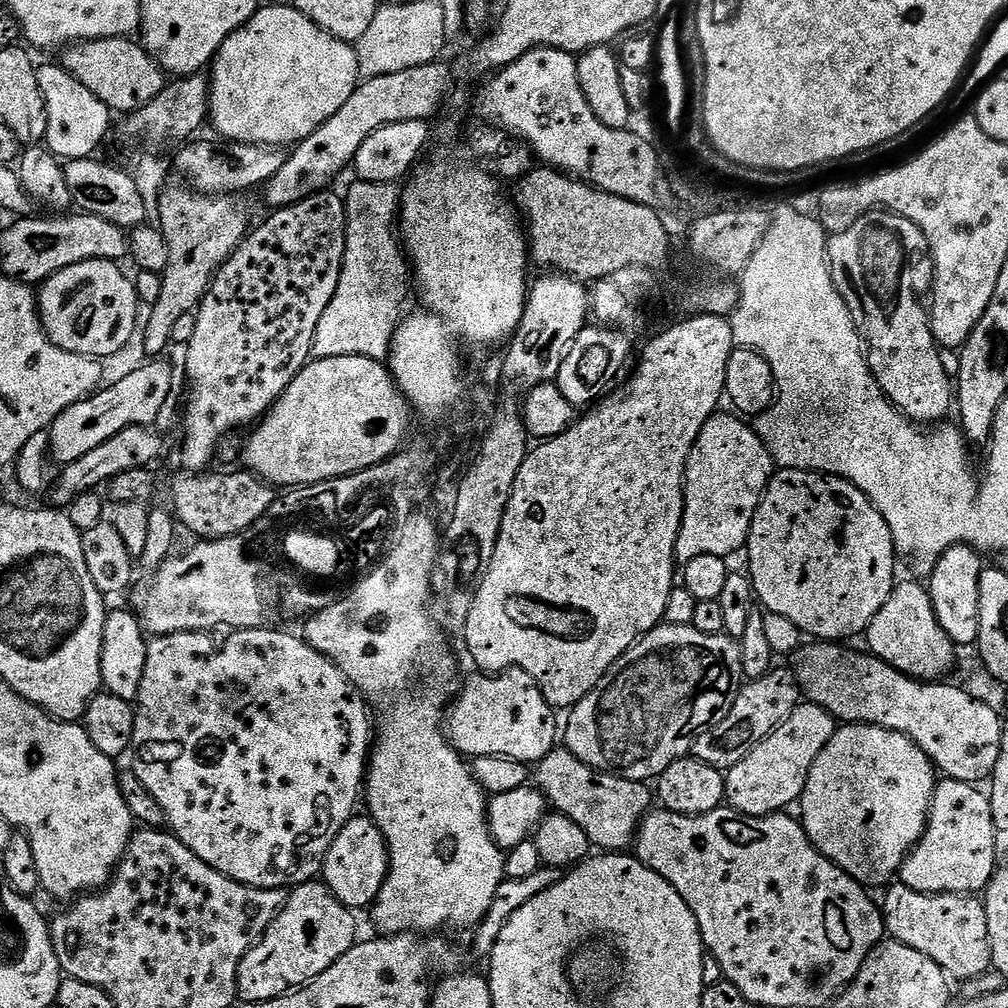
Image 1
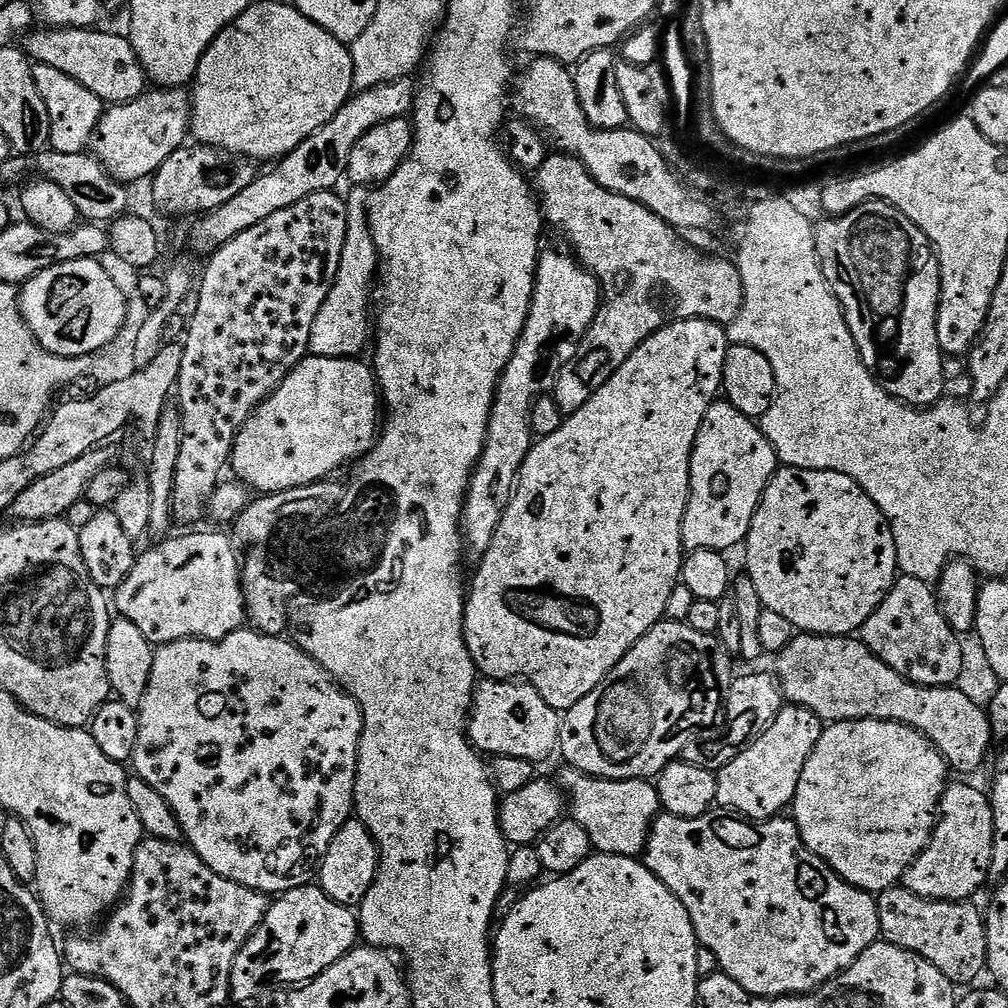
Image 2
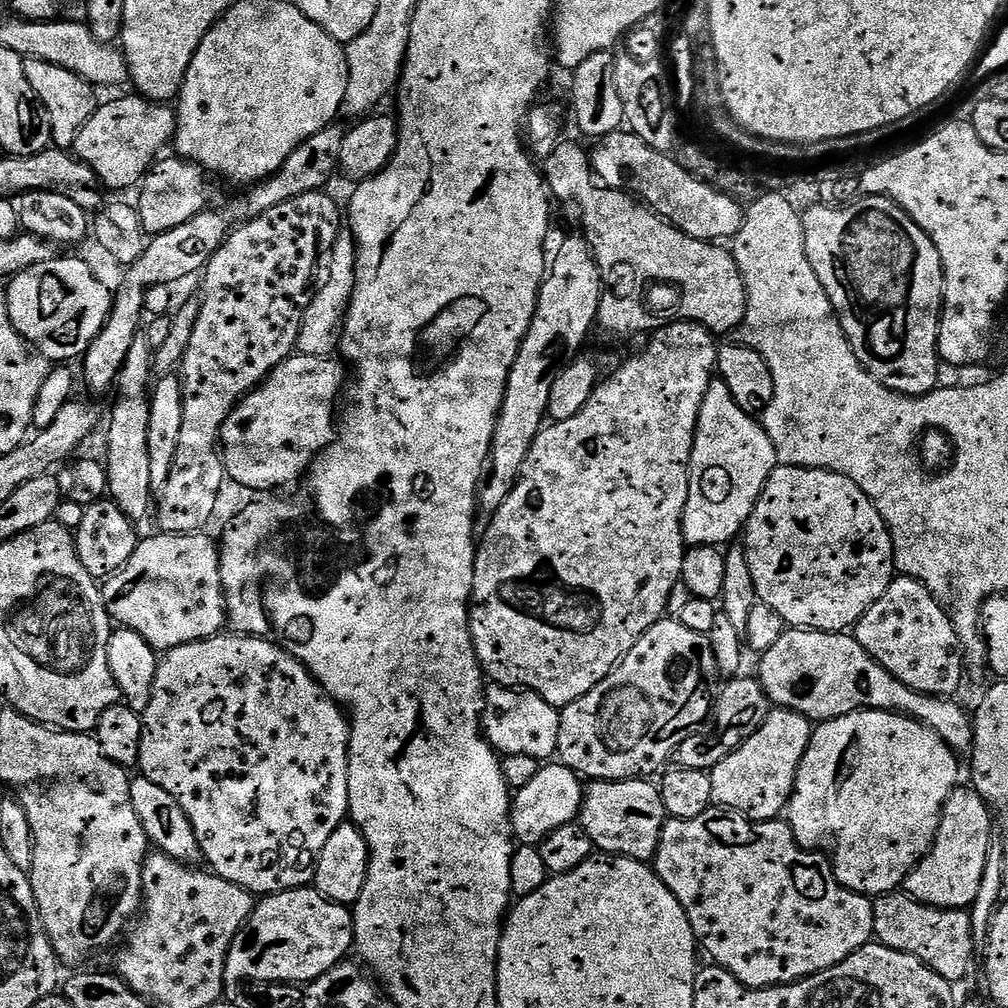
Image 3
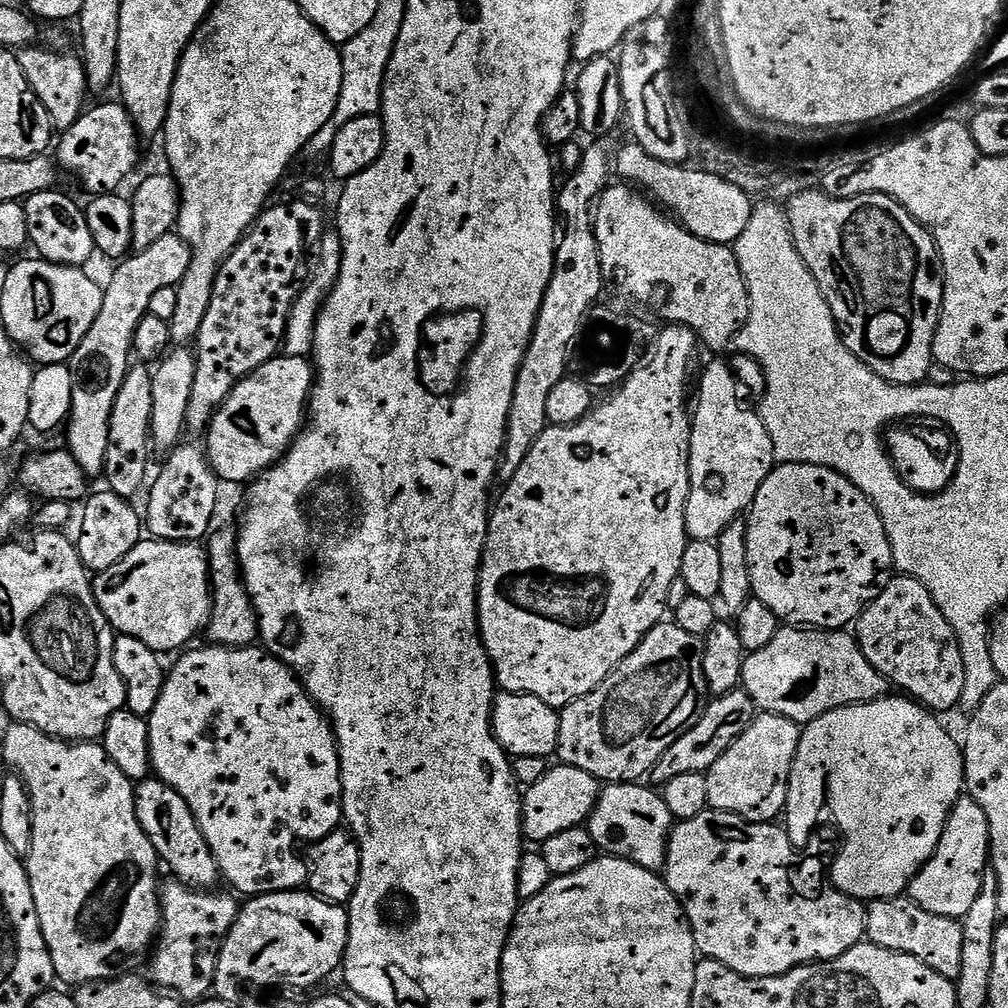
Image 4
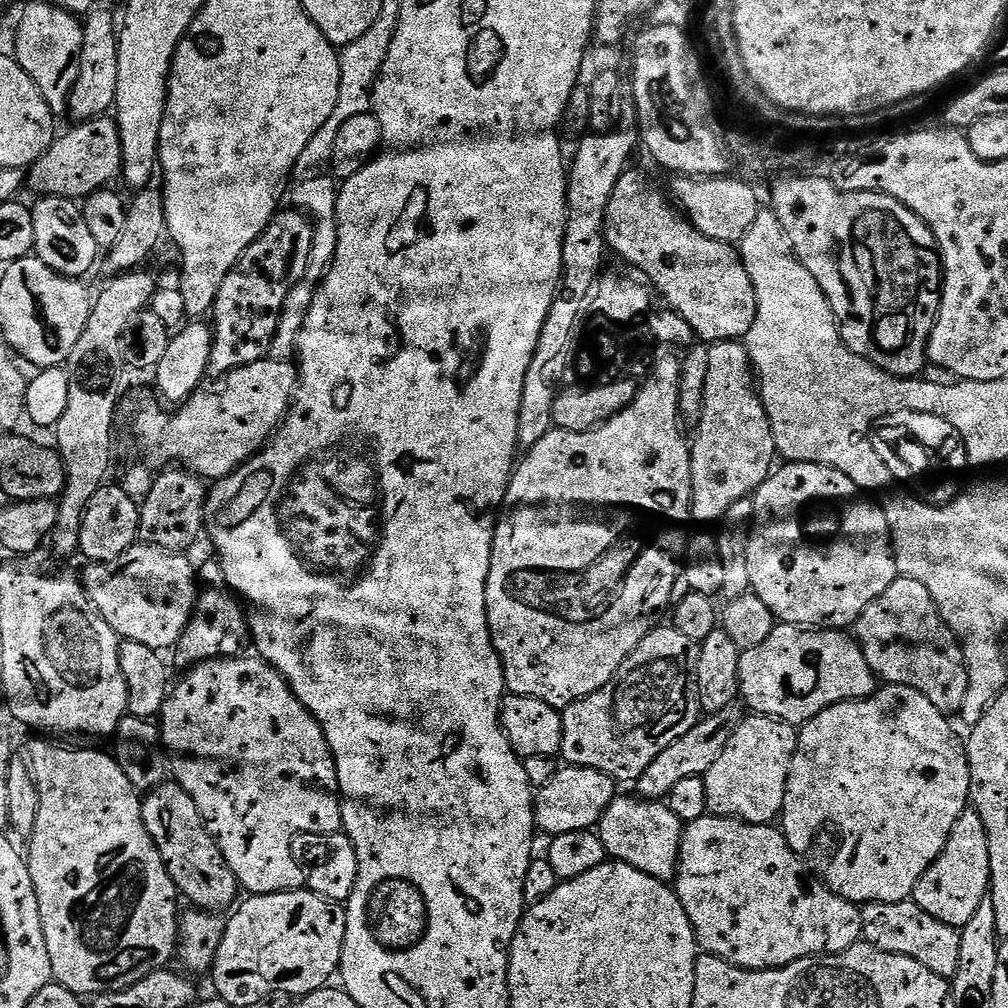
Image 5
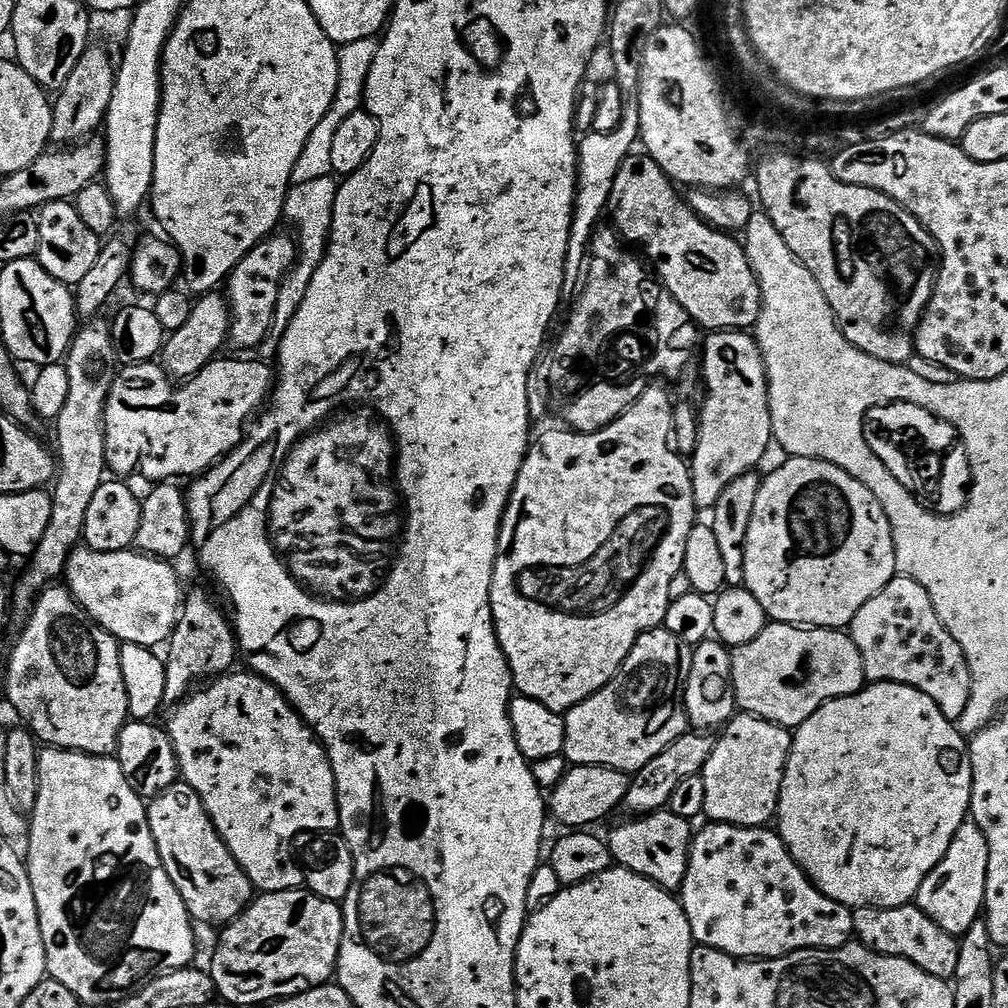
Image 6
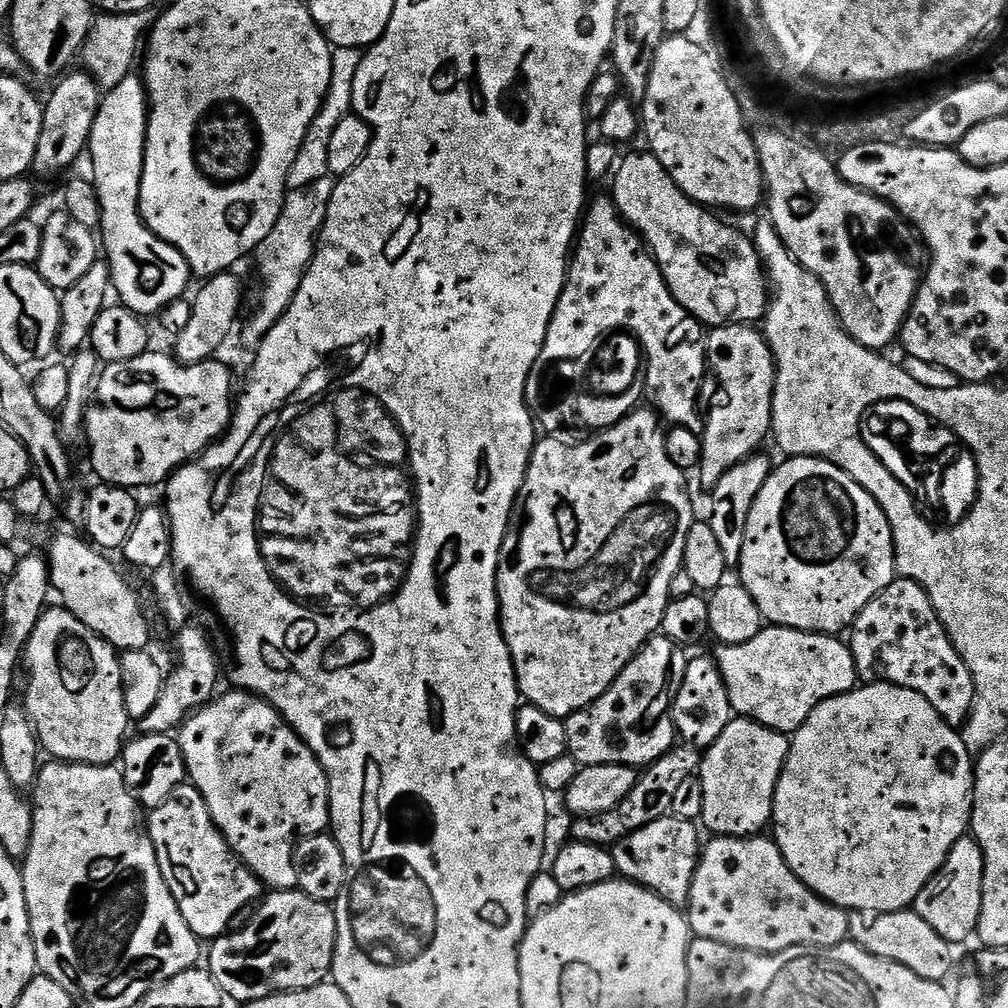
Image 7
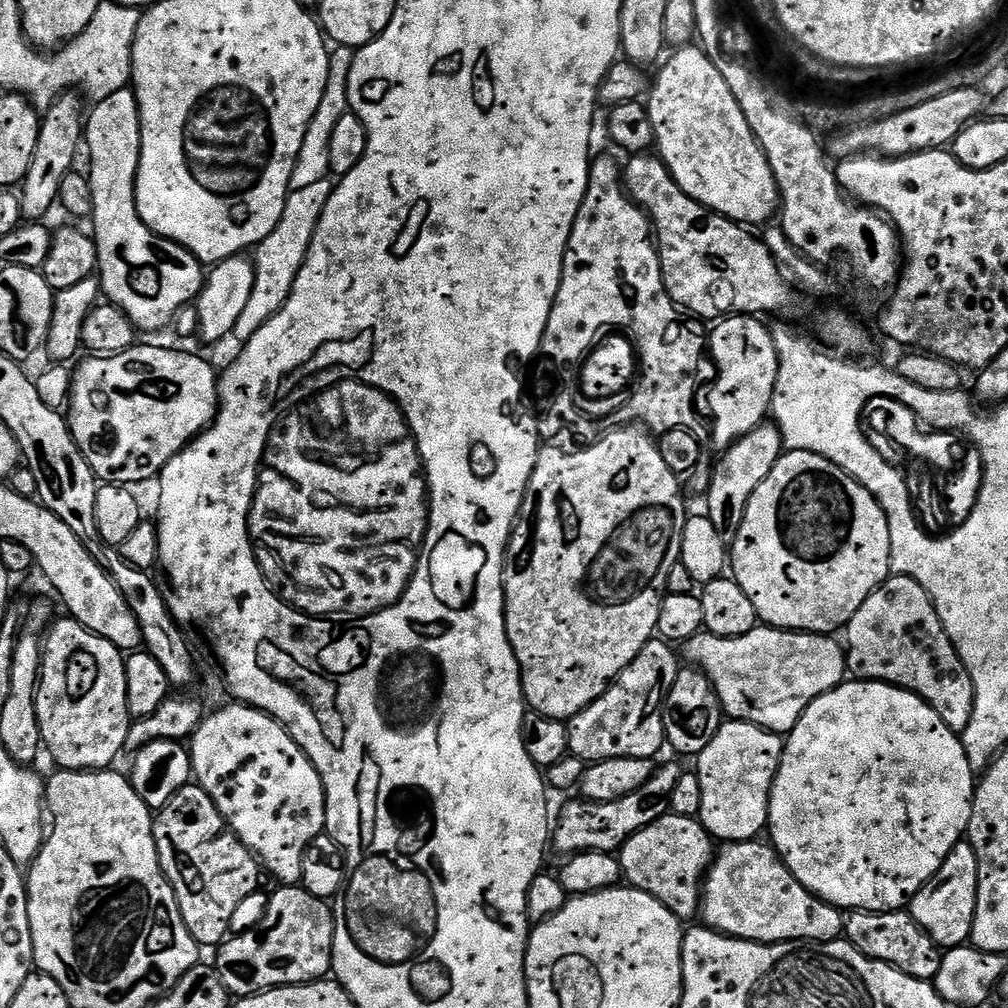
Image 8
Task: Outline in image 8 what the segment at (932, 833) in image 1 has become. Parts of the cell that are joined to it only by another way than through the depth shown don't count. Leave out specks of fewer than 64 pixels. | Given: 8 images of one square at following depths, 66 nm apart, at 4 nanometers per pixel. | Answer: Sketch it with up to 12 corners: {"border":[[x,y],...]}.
{"border":[[950,850],[911,902],[940,949],[971,941],[978,858]]}

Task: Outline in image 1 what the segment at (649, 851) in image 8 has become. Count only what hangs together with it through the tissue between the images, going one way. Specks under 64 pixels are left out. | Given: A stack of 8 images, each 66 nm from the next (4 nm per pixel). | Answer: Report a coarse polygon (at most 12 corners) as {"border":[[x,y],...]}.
{"border":[[563,746],[535,765],[559,815],[612,854],[633,847],[647,783],[595,772]]}

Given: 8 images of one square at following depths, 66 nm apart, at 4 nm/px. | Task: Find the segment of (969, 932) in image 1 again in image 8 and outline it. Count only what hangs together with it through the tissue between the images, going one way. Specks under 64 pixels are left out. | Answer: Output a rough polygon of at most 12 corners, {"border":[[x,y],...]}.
{"border":[[911,911],[853,912],[843,935],[866,958],[935,981],[942,949]]}

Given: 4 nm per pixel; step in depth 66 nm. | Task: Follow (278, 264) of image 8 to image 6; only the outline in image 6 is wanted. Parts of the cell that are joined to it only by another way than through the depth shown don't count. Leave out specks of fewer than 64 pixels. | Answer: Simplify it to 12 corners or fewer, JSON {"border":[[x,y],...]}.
{"border":[[292,184],[283,219],[296,264],[280,281],[267,347],[279,349],[326,254],[340,184]]}

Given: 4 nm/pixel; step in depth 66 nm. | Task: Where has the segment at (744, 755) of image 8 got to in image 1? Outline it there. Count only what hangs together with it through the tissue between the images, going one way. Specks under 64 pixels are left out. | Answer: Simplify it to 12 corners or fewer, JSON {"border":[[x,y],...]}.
{"border":[[802,702],[727,769],[727,807],[795,805],[836,717]]}

